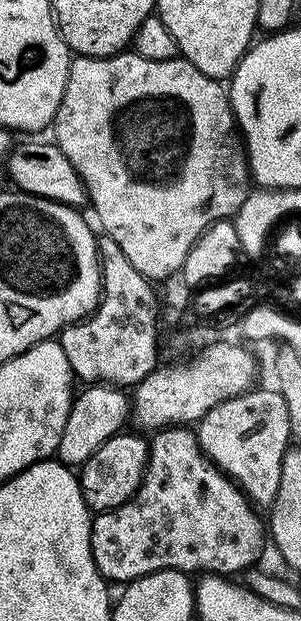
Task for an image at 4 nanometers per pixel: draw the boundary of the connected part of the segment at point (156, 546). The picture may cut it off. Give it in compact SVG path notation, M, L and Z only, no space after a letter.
M170 426L160 429L149 440L149 457L145 463L145 473L141 479L141 484L135 490L135 494L126 504L121 504L118 508L111 509L110 512L98 512L92 517L93 529L91 530L91 546L93 547L93 557L95 566L99 574L105 577L106 581L114 582L118 580L118 585L124 586L130 580L137 580L140 576L146 576L152 572L158 572L164 568L174 568L186 574L233 574L229 572L244 573L246 568L250 568L258 563L261 551L267 548L267 524L264 519L257 517L258 509L254 507L248 496L241 491L238 485L234 484L201 448L201 443L197 440L196 431L185 426Z

